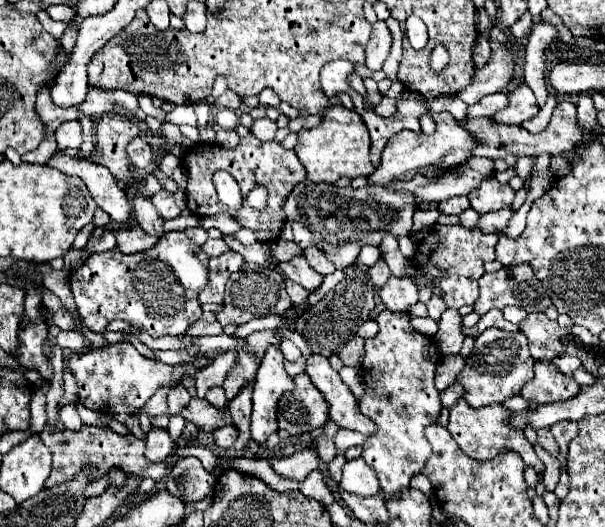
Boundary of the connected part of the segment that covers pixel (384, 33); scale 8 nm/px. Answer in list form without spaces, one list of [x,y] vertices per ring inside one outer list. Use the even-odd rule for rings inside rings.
[[[386,21],[372,23],[372,35],[366,45],[366,65],[378,71],[390,53],[390,45],[392,45],[392,33]]]

